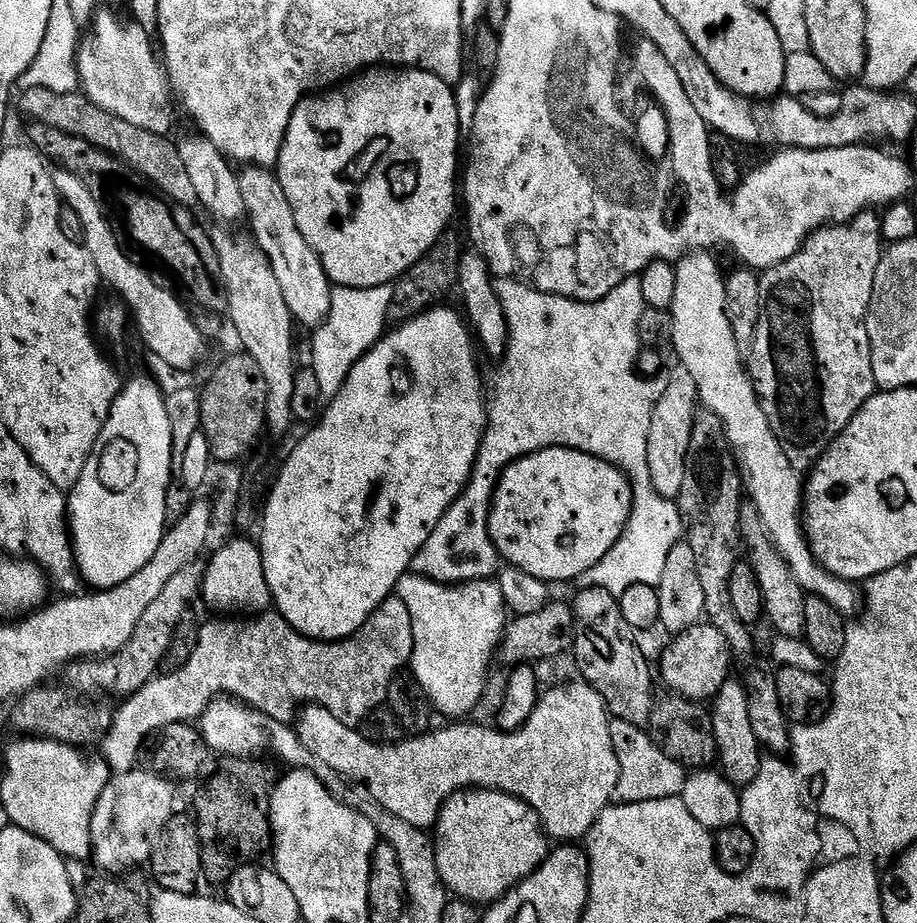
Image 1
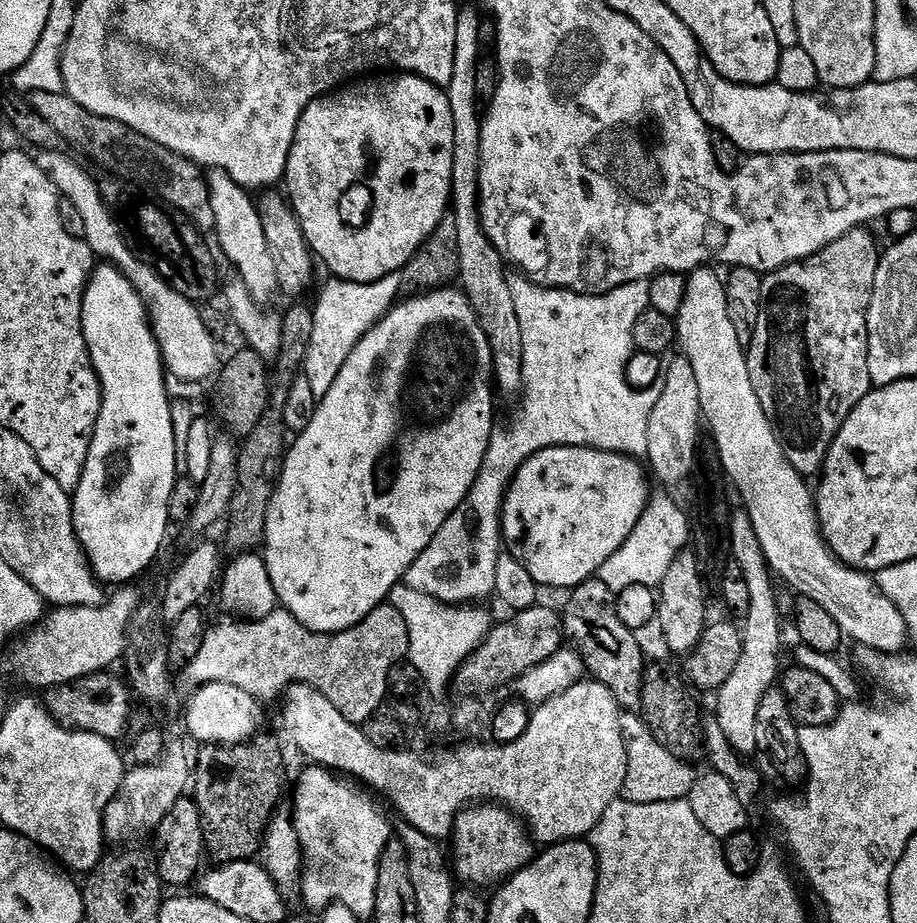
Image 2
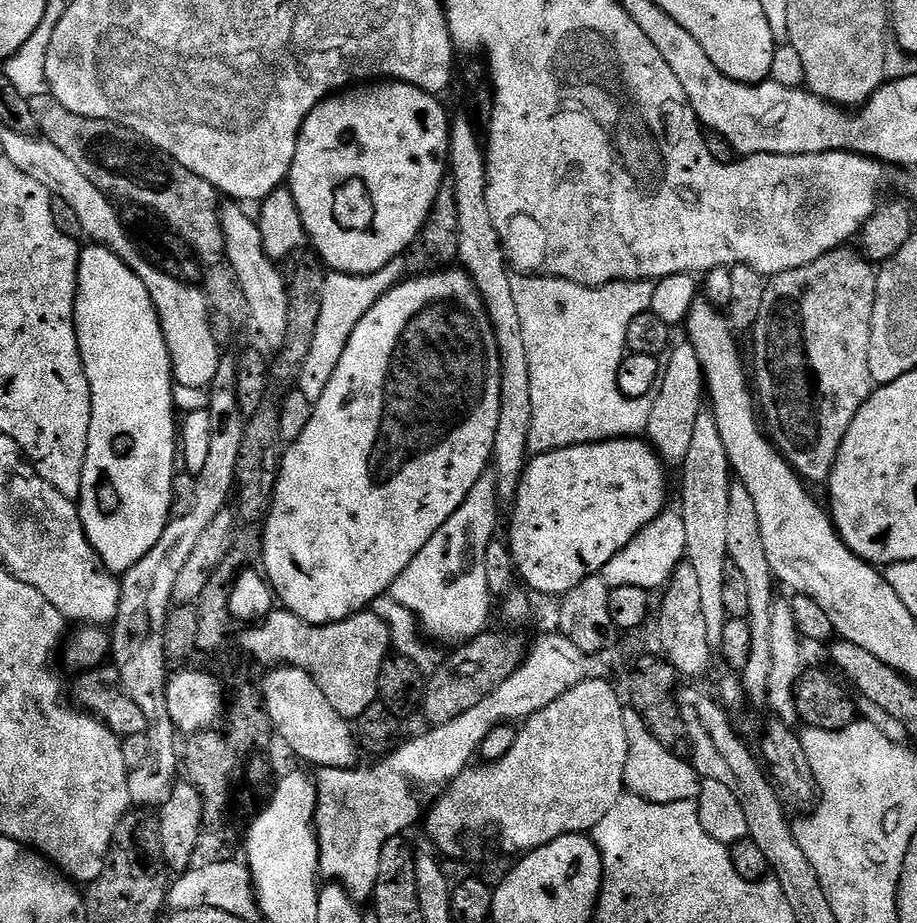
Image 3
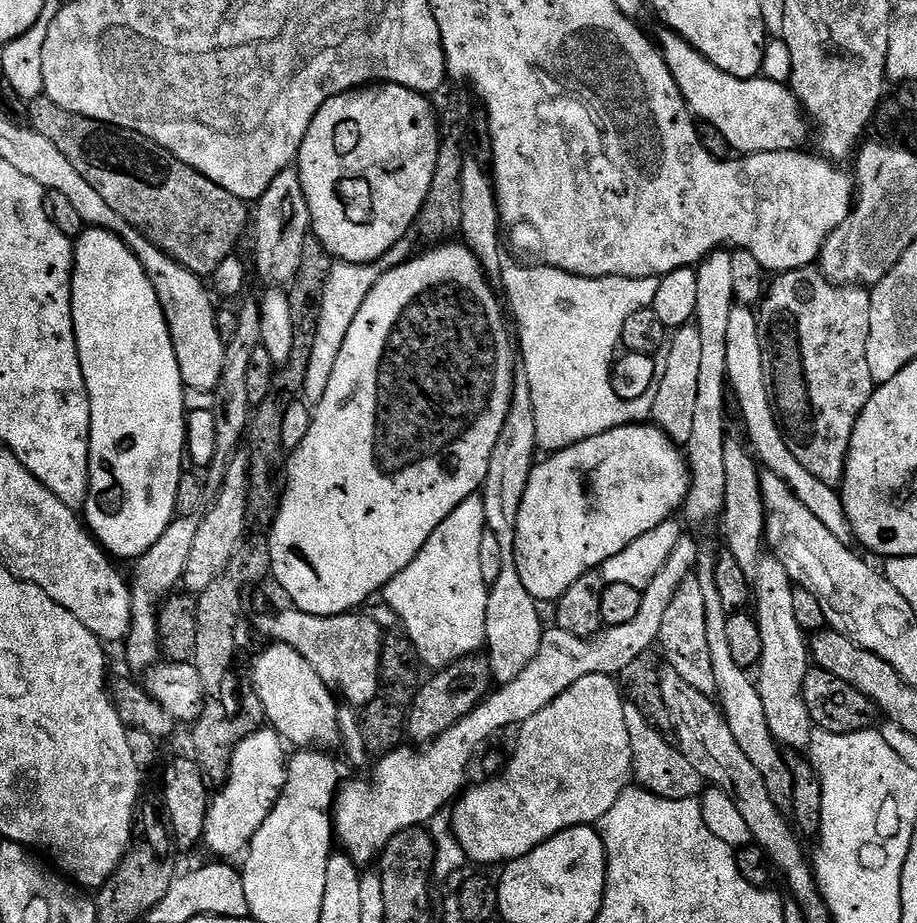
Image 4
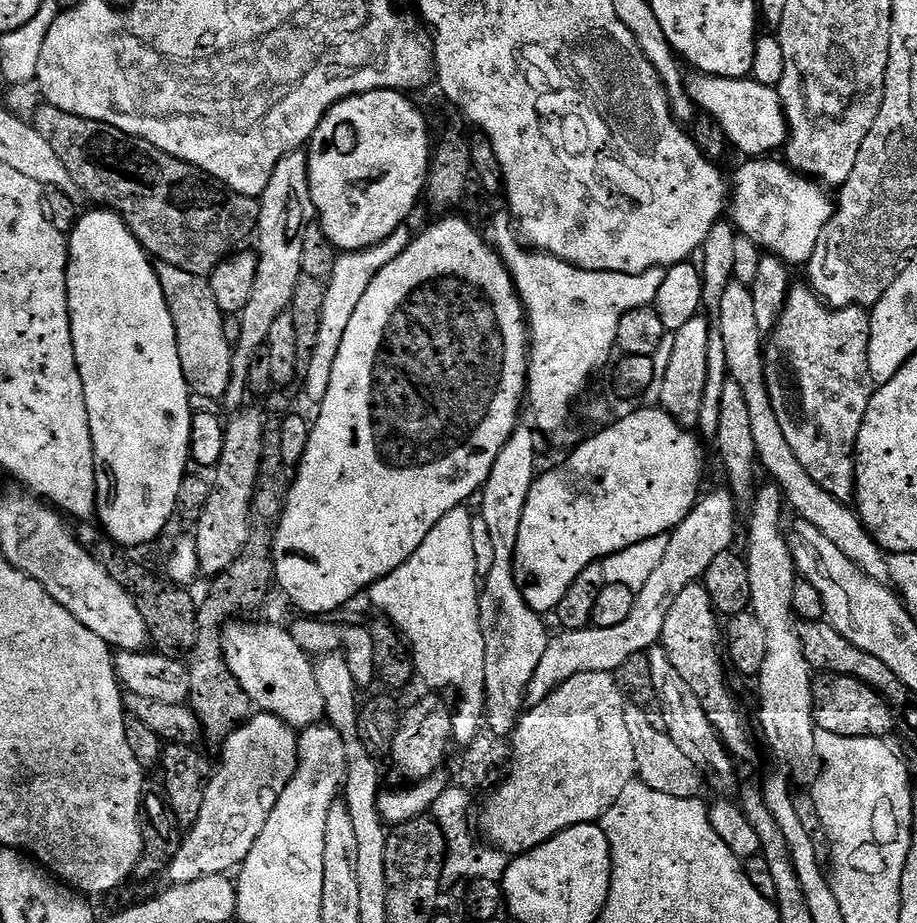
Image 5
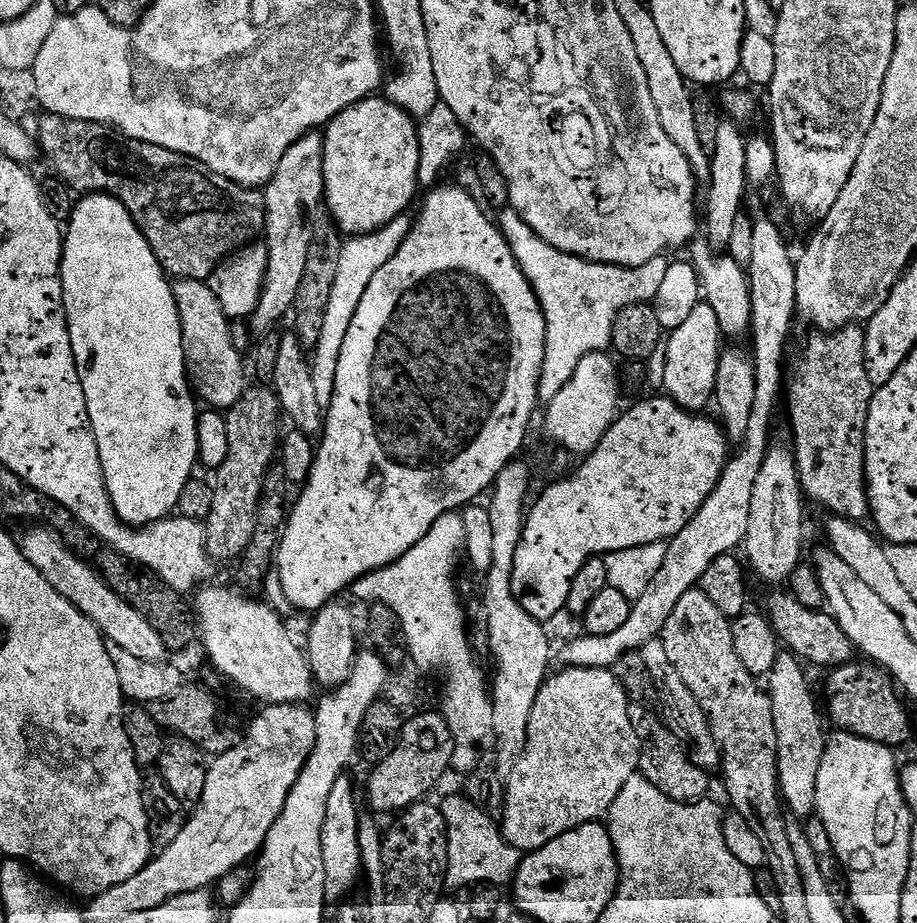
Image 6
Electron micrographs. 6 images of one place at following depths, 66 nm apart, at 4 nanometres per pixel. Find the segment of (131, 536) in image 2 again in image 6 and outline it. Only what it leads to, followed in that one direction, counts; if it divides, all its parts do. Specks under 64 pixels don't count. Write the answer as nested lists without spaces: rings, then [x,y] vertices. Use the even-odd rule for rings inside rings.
[[[88,194],[80,205],[71,209],[71,219],[67,221],[64,232],[64,257],[60,267],[62,290],[64,291],[64,309],[70,330],[70,346],[74,350],[74,362],[78,366],[78,378],[82,382],[82,394],[86,394],[86,410],[94,430],[94,438],[98,442],[98,458],[102,458],[102,474],[106,478],[106,488],[112,499],[114,510],[122,523],[133,528],[143,528],[145,524],[153,524],[176,512],[176,503],[182,494],[182,486],[192,479],[191,471],[198,462],[198,415],[197,397],[190,387],[189,377],[184,366],[184,339],[182,338],[182,322],[178,314],[176,299],[172,293],[173,281],[163,266],[158,262],[154,250],[150,250],[150,242],[138,230],[134,218],[113,196]]]

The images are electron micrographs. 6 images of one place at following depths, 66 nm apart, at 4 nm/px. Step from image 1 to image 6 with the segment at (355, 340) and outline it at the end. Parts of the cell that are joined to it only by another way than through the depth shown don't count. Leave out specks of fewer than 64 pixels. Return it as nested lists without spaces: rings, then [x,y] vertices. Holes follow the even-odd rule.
[[[405,214],[386,222],[376,232],[345,239],[342,262],[338,262],[338,275],[334,277],[334,291],[330,294],[330,306],[326,306],[326,322],[322,322],[322,338],[318,338],[318,346],[310,356],[314,394],[320,407],[325,410],[332,407],[332,395],[338,378],[338,358],[342,354],[342,342],[346,342],[346,330],[350,330],[350,322],[354,322],[354,314],[358,314],[358,302],[362,302],[362,294],[366,294],[366,286],[370,286],[374,274],[378,274],[378,270],[382,270],[382,266],[386,266],[394,254],[398,254],[413,223],[413,217]]]

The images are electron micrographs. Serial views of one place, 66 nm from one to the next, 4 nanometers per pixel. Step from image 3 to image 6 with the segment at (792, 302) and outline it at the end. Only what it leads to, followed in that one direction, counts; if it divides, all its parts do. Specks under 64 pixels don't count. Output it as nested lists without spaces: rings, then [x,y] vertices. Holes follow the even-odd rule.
[[[849,326],[838,328],[831,334],[812,334],[808,340],[808,345],[804,348],[804,353],[800,356],[800,365],[796,368],[796,377],[791,377],[786,388],[786,404],[788,400],[788,420],[792,423],[791,447],[794,449],[796,458],[796,469],[800,475],[800,487],[804,490],[804,495],[809,501],[821,504],[832,516],[844,516],[847,520],[863,521],[869,515],[868,511],[868,479],[864,469],[864,439],[866,438],[866,418],[870,410],[873,387],[870,382],[870,374],[866,374],[866,338],[865,329],[860,326]]]

